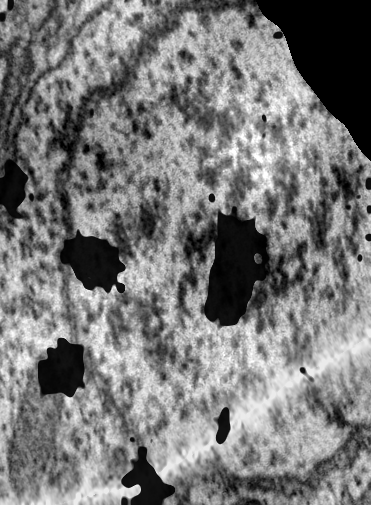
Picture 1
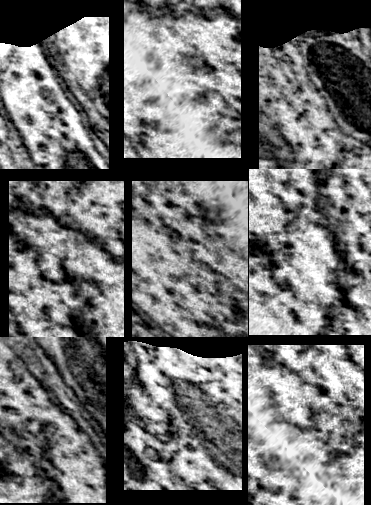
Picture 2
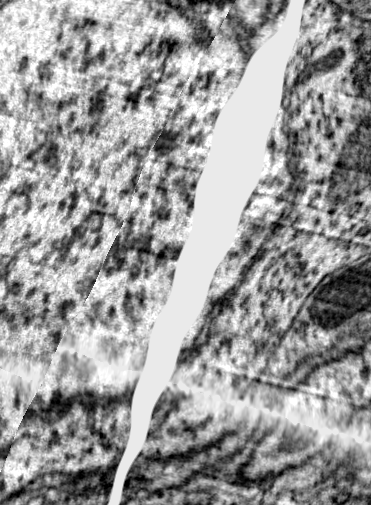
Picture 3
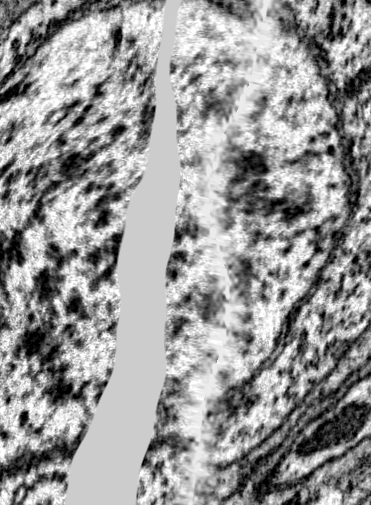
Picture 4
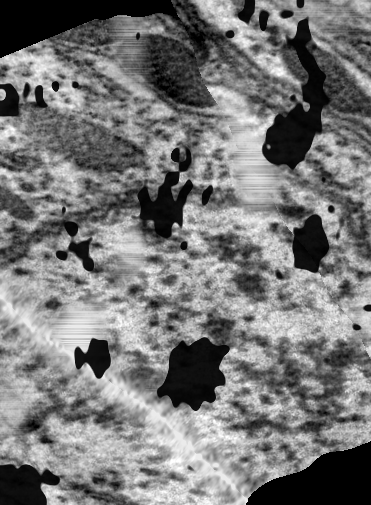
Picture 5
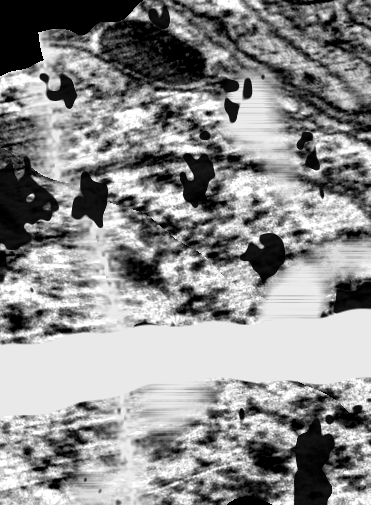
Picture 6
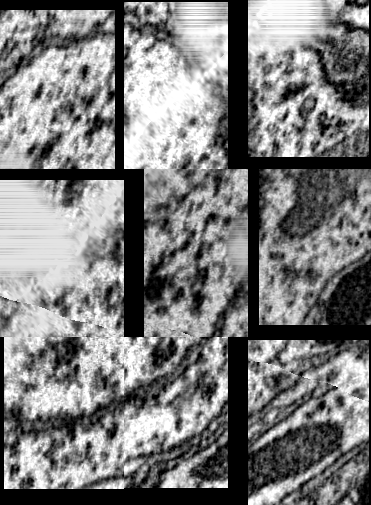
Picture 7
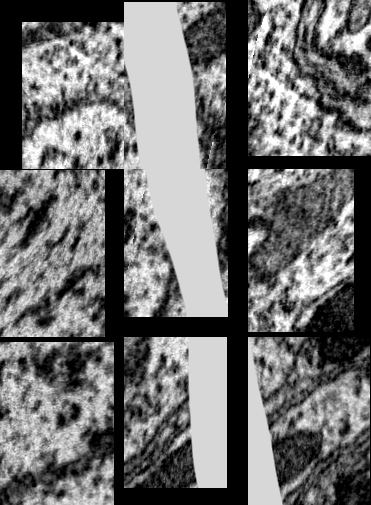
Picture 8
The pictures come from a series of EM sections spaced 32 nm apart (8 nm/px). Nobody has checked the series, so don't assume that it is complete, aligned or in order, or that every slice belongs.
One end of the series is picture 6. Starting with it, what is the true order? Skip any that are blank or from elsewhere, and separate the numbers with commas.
6, 3, 4, 1, 5, 2, 7, 8

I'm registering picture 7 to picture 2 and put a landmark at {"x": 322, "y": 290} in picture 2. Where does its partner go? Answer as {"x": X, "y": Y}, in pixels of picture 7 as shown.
{"x": 32, "y": 410}

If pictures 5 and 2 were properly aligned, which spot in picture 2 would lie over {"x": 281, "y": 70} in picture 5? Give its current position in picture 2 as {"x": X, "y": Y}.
{"x": 54, "y": 341}

